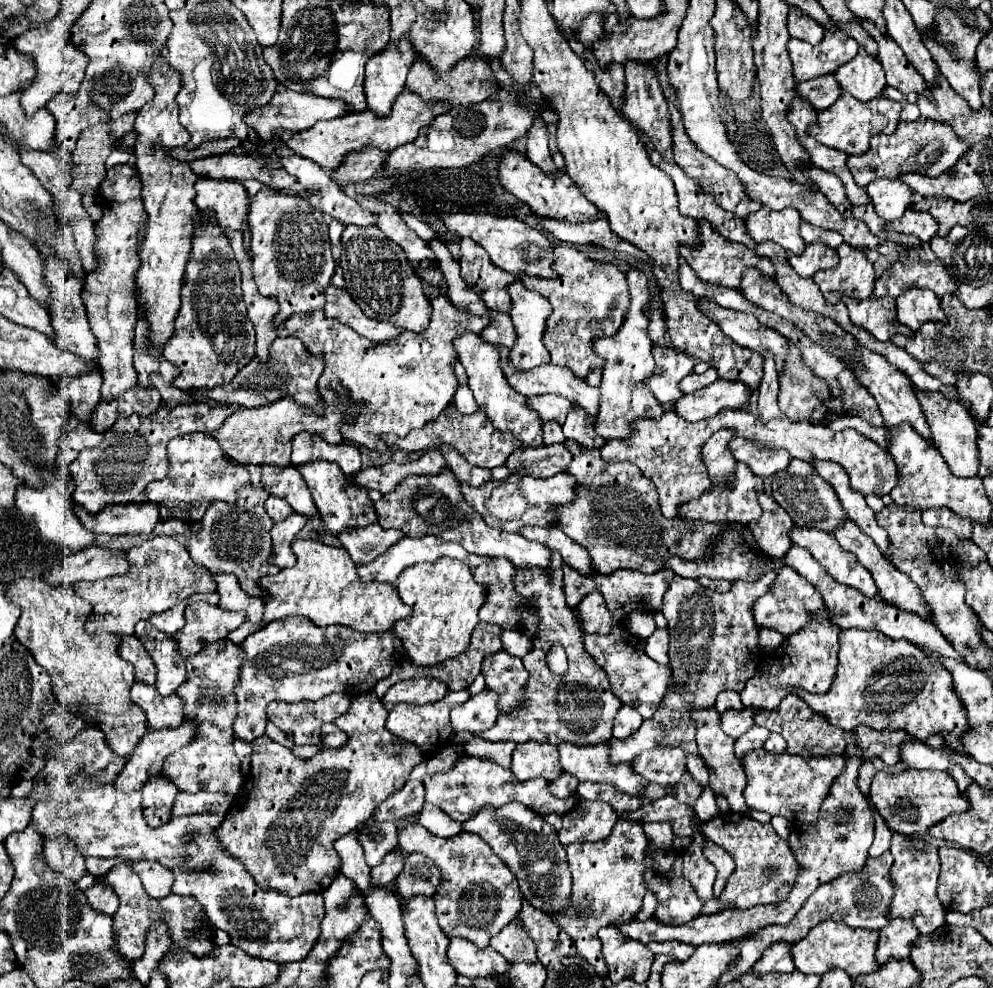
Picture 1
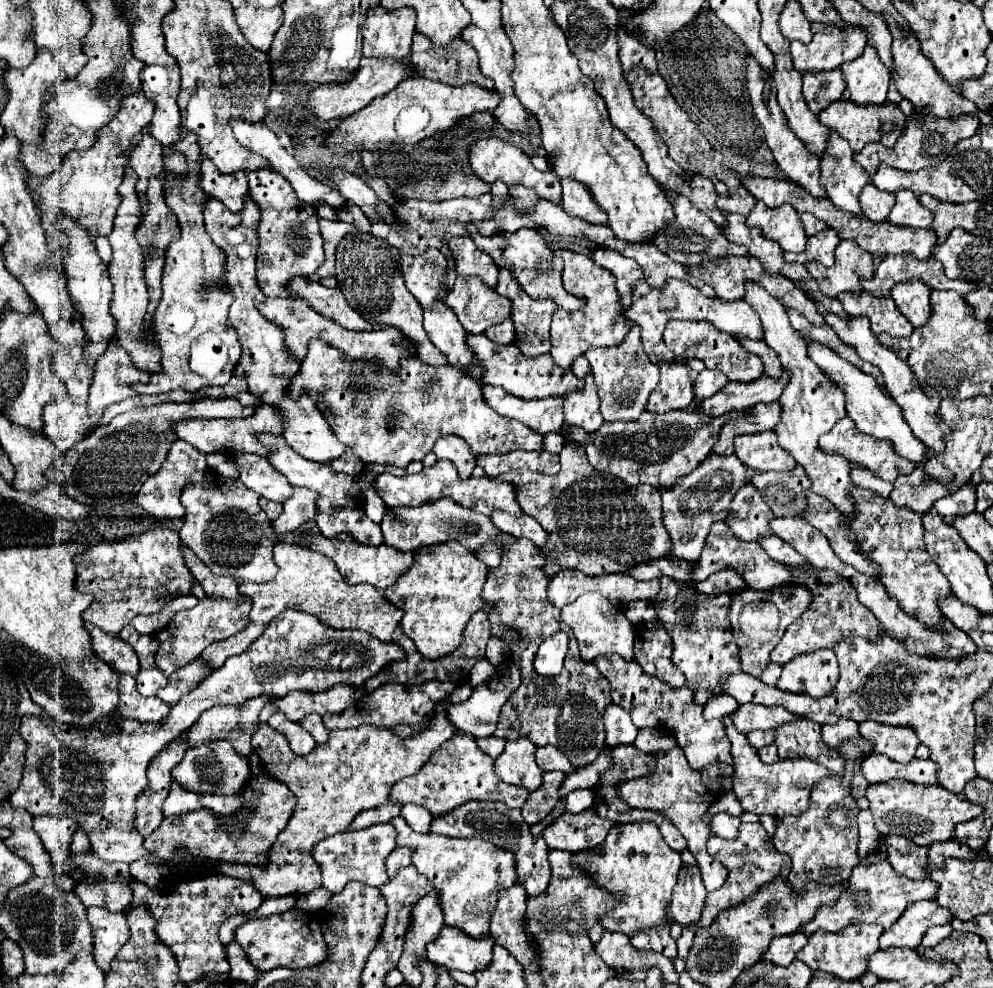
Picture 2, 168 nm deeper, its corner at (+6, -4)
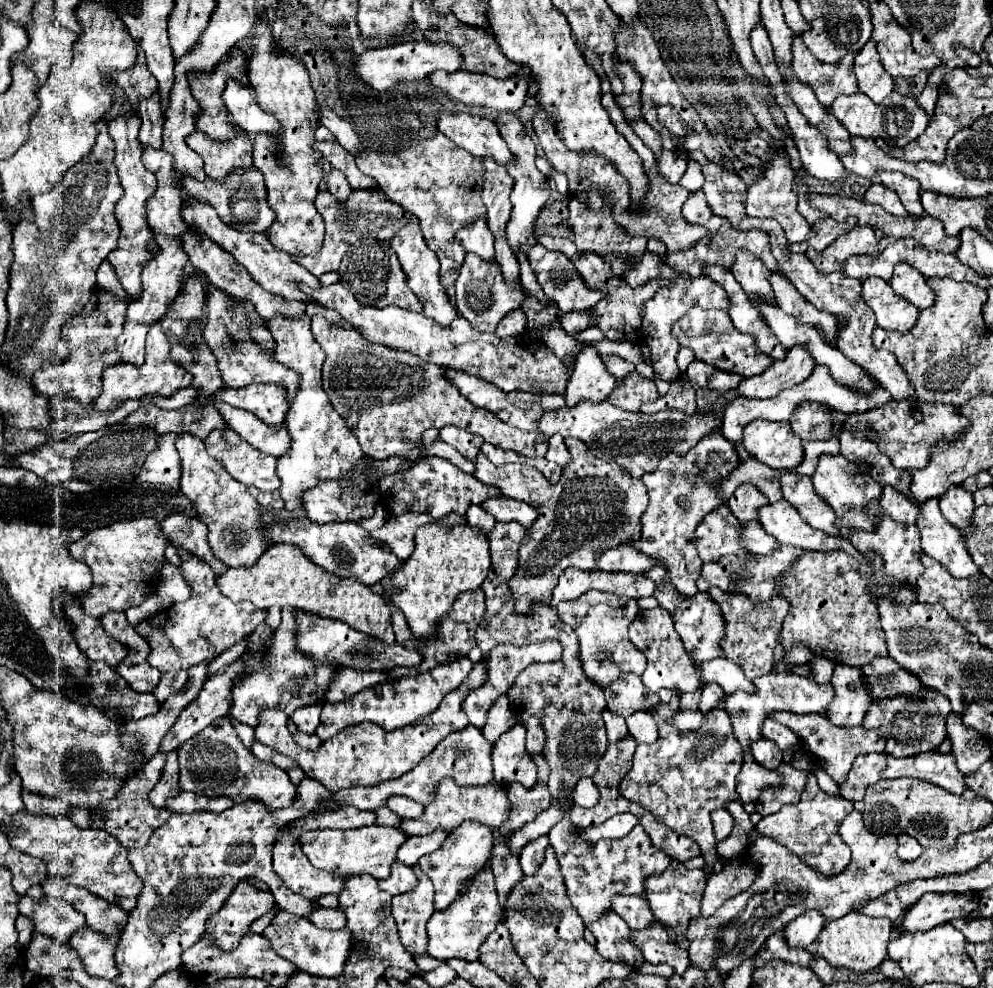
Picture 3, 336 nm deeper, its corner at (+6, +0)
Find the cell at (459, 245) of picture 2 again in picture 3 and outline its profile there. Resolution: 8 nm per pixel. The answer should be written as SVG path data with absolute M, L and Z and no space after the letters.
M479 218L471 226L459 230L455 240L461 242L461 246L467 252L473 252L473 254L481 256L483 260L493 262L493 252L495 252L493 250L493 236L491 236L491 230L487 228L485 218Z

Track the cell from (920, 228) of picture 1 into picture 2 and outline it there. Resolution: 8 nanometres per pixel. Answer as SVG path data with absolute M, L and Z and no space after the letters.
M899 190L897 204L893 206L889 214L889 222L897 226L911 226L911 228L929 228L933 222L933 216L927 208L923 208L917 200L917 196L911 190Z

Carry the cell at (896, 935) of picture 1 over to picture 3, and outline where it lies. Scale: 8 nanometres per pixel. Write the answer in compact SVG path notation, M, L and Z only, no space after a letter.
M975 892L967 894L923 894L907 912L901 924L893 924L893 934L927 932L951 918L965 918L975 908Z

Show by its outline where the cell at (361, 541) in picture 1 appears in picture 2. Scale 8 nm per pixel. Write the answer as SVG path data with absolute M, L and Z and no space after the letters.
M339 508L339 512L331 514L317 512L315 522L321 534L327 538L335 538L337 534L347 532L361 544L371 544L371 546L383 544L383 534L379 524L369 520L363 508Z

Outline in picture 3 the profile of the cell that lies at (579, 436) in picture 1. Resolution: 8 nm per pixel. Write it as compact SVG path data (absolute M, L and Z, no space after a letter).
M583 348L583 352L579 352L575 360L573 374L567 384L567 406L575 406L583 400L599 404L609 398L615 386L615 378L605 370L605 364L599 360L599 352L595 348Z

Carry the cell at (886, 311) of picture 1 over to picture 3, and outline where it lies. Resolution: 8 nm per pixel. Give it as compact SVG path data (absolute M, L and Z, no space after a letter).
M867 278L863 282L861 296L875 312L879 328L909 332L915 326L919 310L909 300L897 296L885 280Z

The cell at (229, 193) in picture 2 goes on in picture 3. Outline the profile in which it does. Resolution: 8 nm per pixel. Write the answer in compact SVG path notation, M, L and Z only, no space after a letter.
M239 128L235 140L229 140L227 144L215 144L215 140L207 140L207 136L203 136L199 130L187 136L187 144L203 156L205 172L213 180L225 180L237 168L249 170L253 166L253 144L247 140L247 136L243 136L243 132L239 132Z

